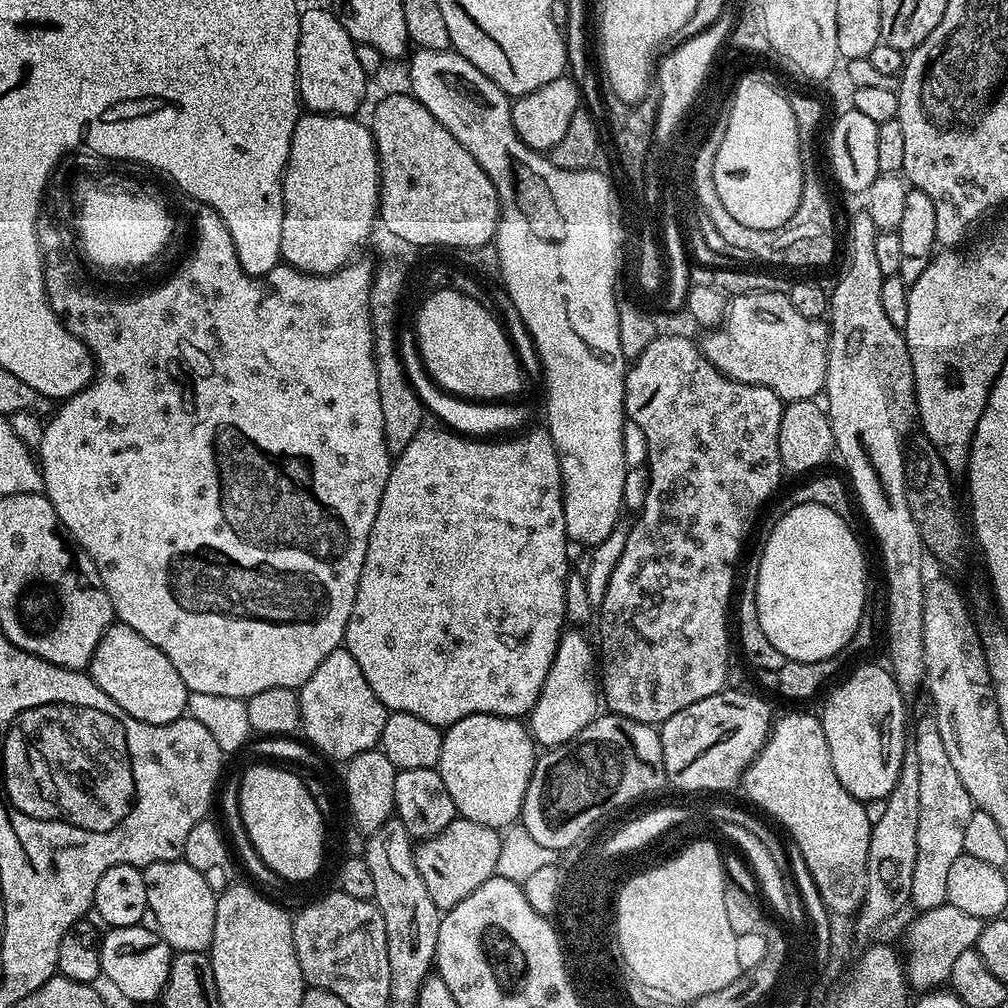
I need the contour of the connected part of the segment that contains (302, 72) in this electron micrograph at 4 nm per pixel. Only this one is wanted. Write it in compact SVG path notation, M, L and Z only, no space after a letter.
M304 8L300 13L300 37L296 55L298 99L309 113L352 116L364 100L366 77L358 63L357 43L346 34L336 13L324 8Z

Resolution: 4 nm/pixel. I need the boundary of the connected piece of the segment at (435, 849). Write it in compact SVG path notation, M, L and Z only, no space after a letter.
M457 818L450 822L450 826L446 826L446 830L415 845L418 874L422 874L422 882L426 882L430 898L434 898L440 909L458 906L462 898L474 894L474 890L478 890L482 882L496 875L500 838L501 833L495 828Z

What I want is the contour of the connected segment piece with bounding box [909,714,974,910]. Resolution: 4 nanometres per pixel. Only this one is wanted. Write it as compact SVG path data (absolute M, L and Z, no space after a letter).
M927 715L917 722L916 741L914 741L918 754L918 836L909 897L911 907L916 907L916 910L937 908L946 902L946 877L950 875L950 866L954 863L954 858L964 855L962 838L966 834L966 822L970 822L970 814L974 811L970 794L966 794L966 786L962 786L950 757L946 755L946 746L942 746L942 734L938 734L935 715Z

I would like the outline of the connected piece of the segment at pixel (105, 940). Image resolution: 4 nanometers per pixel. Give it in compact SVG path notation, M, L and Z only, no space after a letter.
M135 924L129 928L108 928L100 942L100 971L103 979L108 979L126 999L137 1000L140 1004L159 1001L163 997L174 955L174 949L160 937L159 931L144 927Z

